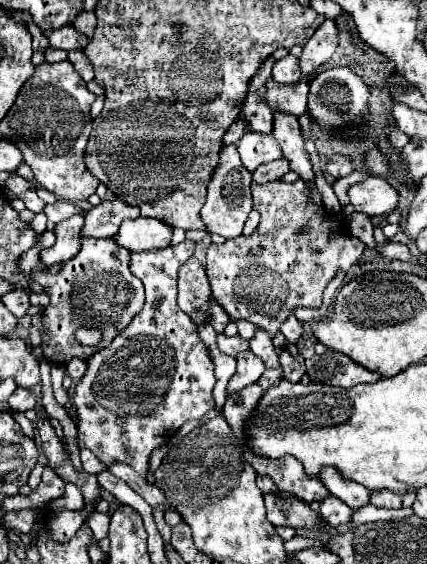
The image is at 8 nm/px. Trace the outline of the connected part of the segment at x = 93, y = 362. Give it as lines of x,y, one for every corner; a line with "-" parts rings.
185,239
175,247
131,253
129,269
145,285
145,305
109,347
89,357
87,373
75,385
73,403
77,409
79,449
93,451
105,467
111,467
113,463
125,463
131,465
141,477
147,477
151,451
163,445
185,421
201,419
215,407
213,387
217,379
214,363
197,335
197,325
177,305
177,271
193,255
193,251
195,243

